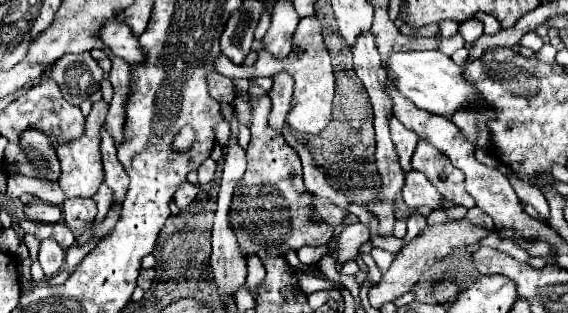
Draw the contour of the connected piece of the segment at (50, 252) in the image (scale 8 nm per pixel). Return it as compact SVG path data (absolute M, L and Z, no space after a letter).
M41 240L41 248L39 248L39 262L41 268L45 272L45 276L53 276L63 268L65 262L65 250L59 248L59 244L55 244L55 240Z

